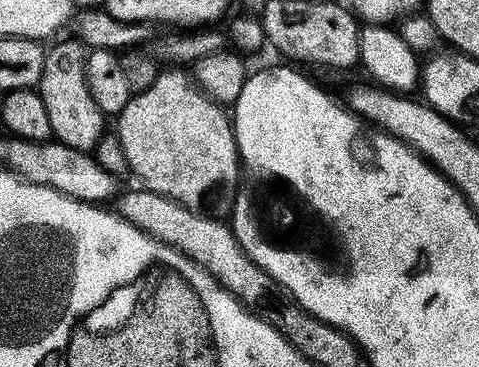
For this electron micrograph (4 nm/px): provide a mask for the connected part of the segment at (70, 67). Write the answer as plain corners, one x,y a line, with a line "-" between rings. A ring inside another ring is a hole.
77,40
70,42
55,41
46,51
44,72
38,81
37,91
44,100
48,118
52,123
53,137
77,150
93,151
105,133
106,115
98,105
88,88
86,80
87,47

